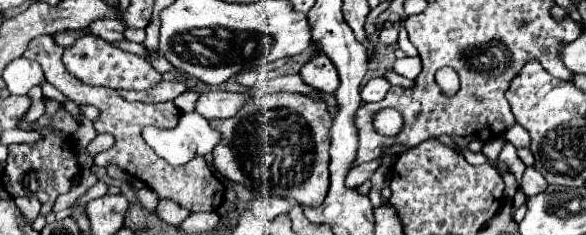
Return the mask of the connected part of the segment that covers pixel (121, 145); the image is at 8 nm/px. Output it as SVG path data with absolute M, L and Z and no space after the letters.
M41 35L35 37L29 43L29 49L25 51L23 57L37 61L43 67L45 79L57 87L63 95L67 95L71 101L75 101L77 105L93 105L99 109L99 117L95 119L95 129L97 133L109 133L115 137L115 143L111 149L99 153L95 157L95 165L99 167L107 167L107 165L117 165L121 171L129 173L135 179L141 179L143 183L147 183L149 189L153 189L161 199L173 199L177 201L181 207L185 207L187 211L215 211L225 197L225 185L215 179L215 175L209 171L207 163L203 157L195 157L193 161L189 161L183 167L173 167L169 165L165 159L157 157L155 151L143 141L141 137L141 129L145 125L159 125L159 127L175 127L181 111L171 103L131 103L127 99L123 99L117 91L107 89L107 87L91 87L85 85L83 81L77 81L77 77L73 77L63 61L61 61L63 49L53 41L53 37L49 35Z

